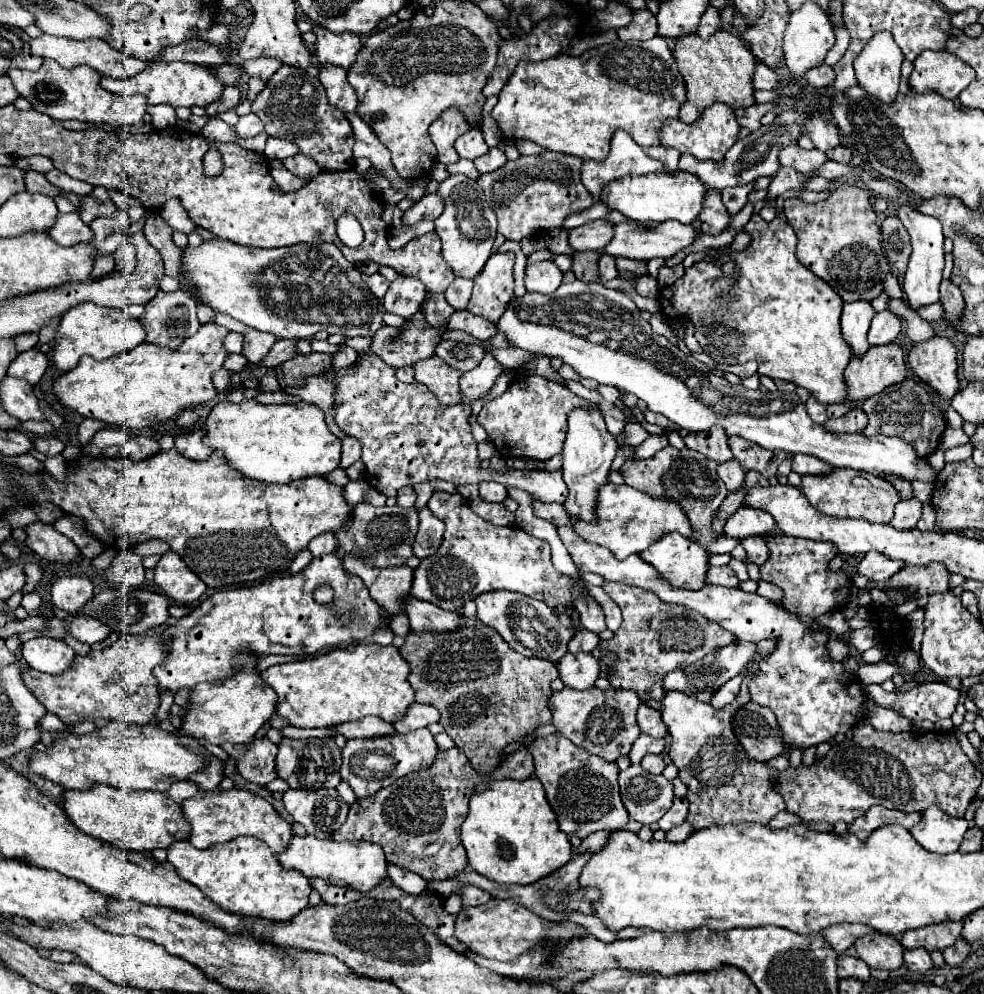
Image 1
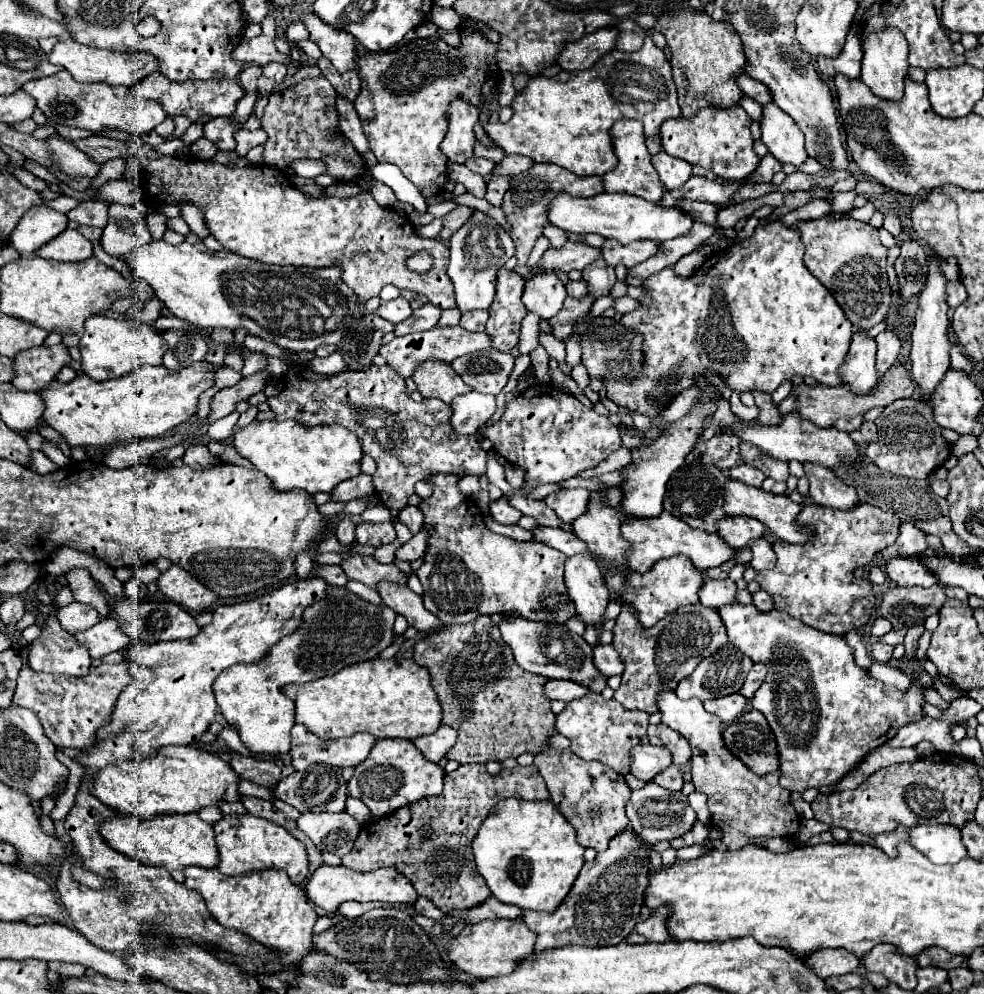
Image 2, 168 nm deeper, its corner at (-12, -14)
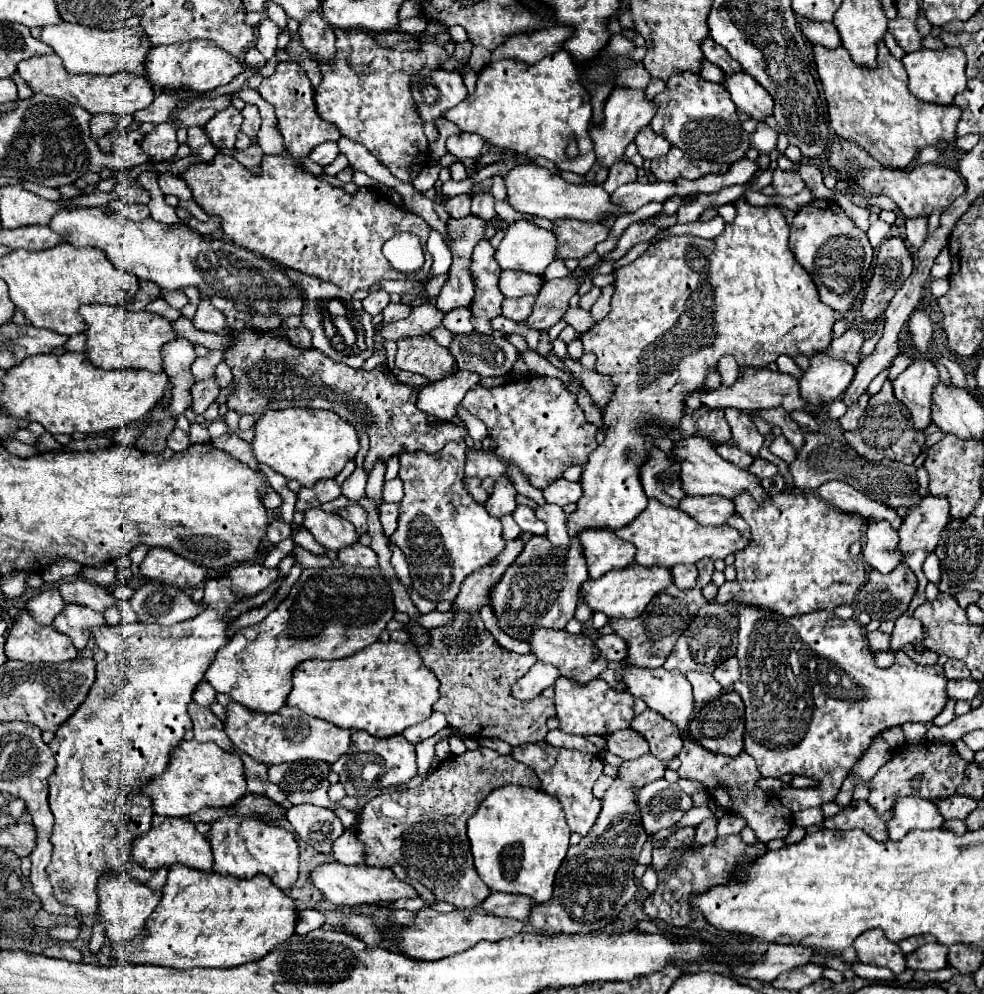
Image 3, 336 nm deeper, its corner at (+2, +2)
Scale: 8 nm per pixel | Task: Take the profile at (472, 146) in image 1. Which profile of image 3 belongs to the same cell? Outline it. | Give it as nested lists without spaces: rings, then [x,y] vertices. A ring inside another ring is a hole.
[[[468,132],[454,134],[454,136],[450,136],[446,140],[446,148],[458,160],[476,158],[482,152],[482,148],[484,148],[484,138],[476,136],[476,134],[468,134]]]

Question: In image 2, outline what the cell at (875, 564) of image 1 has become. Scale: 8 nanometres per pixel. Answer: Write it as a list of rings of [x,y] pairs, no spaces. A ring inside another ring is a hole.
[[[918,558],[886,562],[886,576],[896,586],[932,586],[938,582],[930,570],[920,564]]]

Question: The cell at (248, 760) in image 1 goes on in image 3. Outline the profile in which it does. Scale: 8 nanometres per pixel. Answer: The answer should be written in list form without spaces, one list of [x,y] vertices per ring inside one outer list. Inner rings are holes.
[[[196,702],[188,704],[188,714],[192,716],[192,730],[194,730],[194,740],[198,742],[216,742],[220,748],[228,750],[232,748],[232,742],[226,738],[224,726],[220,718],[216,718],[210,708],[202,708]]]

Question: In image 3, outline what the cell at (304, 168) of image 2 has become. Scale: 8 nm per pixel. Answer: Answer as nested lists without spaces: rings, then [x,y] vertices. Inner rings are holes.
[[[324,142],[324,144],[320,144],[312,154],[310,154],[310,160],[314,160],[316,164],[320,164],[320,166],[328,166],[328,164],[332,164],[334,162],[334,158],[340,154],[340,150],[338,150],[338,146],[334,144],[334,142]]]

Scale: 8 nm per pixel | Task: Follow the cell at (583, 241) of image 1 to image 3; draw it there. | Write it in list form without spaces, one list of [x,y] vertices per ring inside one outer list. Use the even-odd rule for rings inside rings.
[[[520,220],[508,226],[494,258],[502,270],[542,274],[556,258],[556,238],[550,230]]]

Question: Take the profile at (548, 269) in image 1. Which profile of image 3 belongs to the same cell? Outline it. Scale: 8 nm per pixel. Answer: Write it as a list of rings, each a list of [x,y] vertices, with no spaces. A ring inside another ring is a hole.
[[[504,270],[500,274],[500,292],[506,298],[520,298],[526,294],[536,294],[542,288],[540,276],[534,274],[524,274],[524,272],[512,272]]]

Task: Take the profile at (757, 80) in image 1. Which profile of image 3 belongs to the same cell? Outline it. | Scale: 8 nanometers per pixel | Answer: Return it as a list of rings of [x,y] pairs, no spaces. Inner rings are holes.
[[[706,38],[706,40],[702,40],[702,54],[704,54],[704,58],[706,60],[710,60],[712,64],[716,64],[716,66],[720,66],[724,72],[740,72],[742,70],[742,66],[736,62],[736,60],[732,60],[730,56],[728,56],[728,52],[724,52],[724,48],[720,48],[714,40],[710,40],[710,38]]]

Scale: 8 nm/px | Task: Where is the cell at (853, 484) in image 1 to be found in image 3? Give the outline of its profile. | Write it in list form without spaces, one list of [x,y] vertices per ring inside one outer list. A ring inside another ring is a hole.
[[[740,492],[734,500],[736,512],[750,524],[752,540],[746,550],[736,554],[736,580],[742,588],[732,602],[748,604],[752,608],[764,608],[772,612],[780,612],[782,616],[796,616],[814,610],[834,610],[840,604],[852,604],[856,592],[862,588],[866,578],[866,566],[862,560],[856,560],[848,554],[852,542],[856,542],[862,534],[864,518],[858,514],[844,514],[832,508],[828,502],[820,500],[814,494],[770,494],[764,504],[756,504],[748,492]]]

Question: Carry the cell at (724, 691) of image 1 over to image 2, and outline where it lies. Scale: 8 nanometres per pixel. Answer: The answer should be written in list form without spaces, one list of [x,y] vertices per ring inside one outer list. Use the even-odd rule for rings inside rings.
[[[736,692],[736,694],[730,694],[730,696],[724,696],[724,698],[716,698],[716,700],[708,700],[704,702],[704,708],[712,714],[716,714],[722,722],[734,722],[746,708],[746,698]]]

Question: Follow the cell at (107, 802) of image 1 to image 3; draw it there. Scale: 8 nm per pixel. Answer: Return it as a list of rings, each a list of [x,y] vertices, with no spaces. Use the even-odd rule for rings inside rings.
[[[166,818],[162,824],[156,824],[150,828],[150,832],[138,836],[132,844],[132,854],[134,860],[146,868],[146,870],[160,870],[162,866],[172,868],[174,864],[184,864],[188,868],[194,870],[202,870],[202,872],[212,872],[212,848],[206,842],[206,838],[202,834],[198,834],[196,826],[184,818]]]

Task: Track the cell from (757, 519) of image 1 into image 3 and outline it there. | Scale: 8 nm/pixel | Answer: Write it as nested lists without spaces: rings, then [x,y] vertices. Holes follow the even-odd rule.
[[[686,496],[678,508],[704,526],[720,526],[736,512],[734,502],[720,496]]]

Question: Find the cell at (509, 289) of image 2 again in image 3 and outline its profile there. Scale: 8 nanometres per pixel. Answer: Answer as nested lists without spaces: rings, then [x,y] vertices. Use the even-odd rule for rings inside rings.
[[[480,240],[480,244],[476,244],[472,252],[472,264],[470,264],[472,282],[476,288],[476,296],[470,310],[472,310],[472,324],[480,334],[492,334],[490,320],[494,316],[500,316],[500,304],[504,300],[498,288],[500,272],[502,270],[494,260],[494,248],[490,246],[488,240]]]

